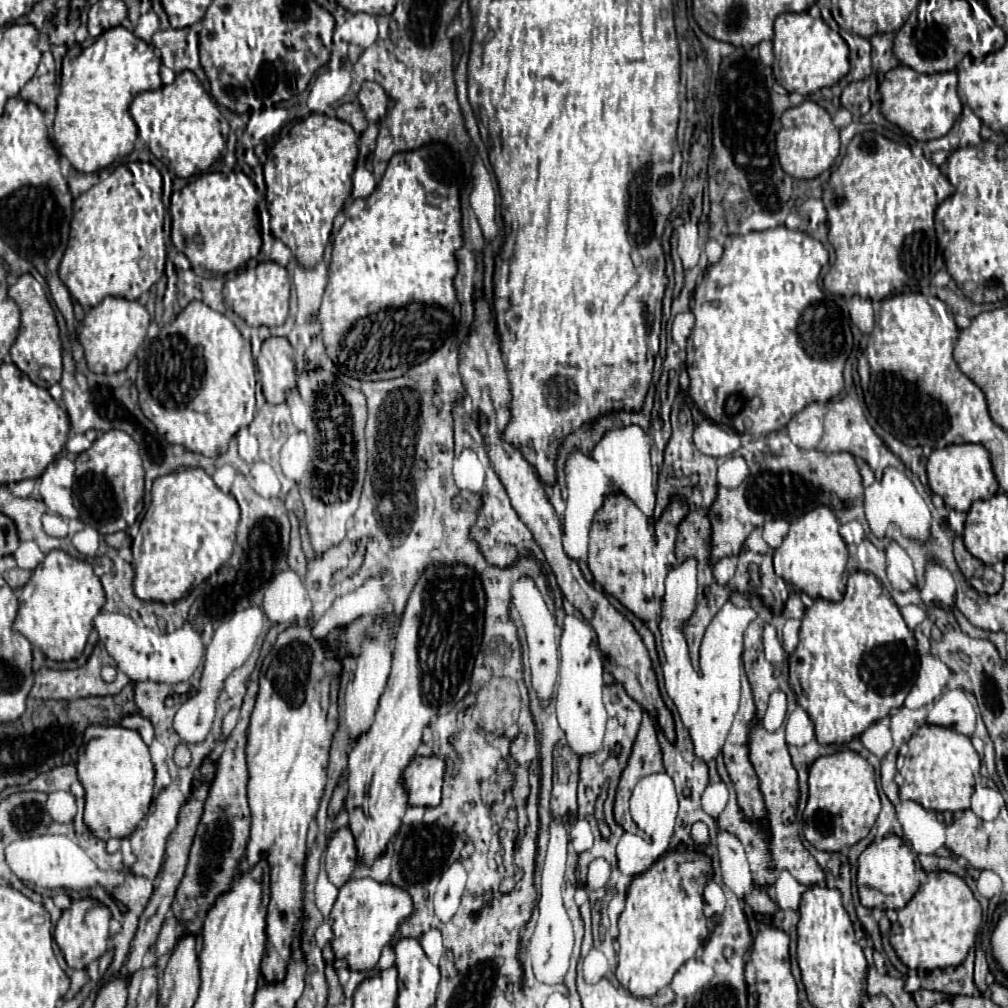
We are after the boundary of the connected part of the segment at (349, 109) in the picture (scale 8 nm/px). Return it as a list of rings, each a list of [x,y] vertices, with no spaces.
[[[355,100],[355,102],[347,102],[347,104],[341,104],[337,108],[337,118],[349,122],[353,126],[353,130],[357,132],[357,136],[361,136],[361,132],[367,128],[367,118],[365,118],[365,112],[361,108],[361,104]]]

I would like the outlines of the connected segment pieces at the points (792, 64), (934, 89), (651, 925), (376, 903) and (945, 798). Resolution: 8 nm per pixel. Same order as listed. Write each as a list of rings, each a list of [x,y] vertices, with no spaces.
[[[807,12],[777,16],[774,22],[773,51],[775,80],[779,80],[787,92],[799,92],[801,96],[835,86],[849,72],[847,42],[821,18],[811,18]]]
[[[899,66],[887,72],[883,84],[879,84],[879,92],[881,92],[881,114],[915,140],[925,142],[945,136],[962,113],[963,104],[957,96],[955,71],[919,74],[913,68]]]
[[[677,846],[675,852],[659,858],[651,870],[633,878],[625,910],[619,918],[617,980],[635,998],[655,996],[661,988],[669,986],[673,974],[709,938],[703,914],[703,888],[709,878],[709,856],[687,846]]]
[[[371,878],[349,880],[343,888],[339,888],[339,896],[329,914],[333,940],[331,948],[335,958],[343,958],[347,968],[353,972],[373,970],[379,962],[379,954],[383,946],[387,946],[397,930],[397,924],[403,922],[413,912],[411,896],[391,884],[379,884]]]
[[[921,726],[917,734],[909,740],[909,754],[899,755],[897,758],[896,782],[899,786],[899,798],[901,800],[913,800],[921,804],[923,808],[937,810],[937,812],[957,812],[957,810],[967,810],[969,800],[975,788],[975,782],[982,779],[980,774],[981,760],[979,754],[975,752],[971,738],[943,726]]]

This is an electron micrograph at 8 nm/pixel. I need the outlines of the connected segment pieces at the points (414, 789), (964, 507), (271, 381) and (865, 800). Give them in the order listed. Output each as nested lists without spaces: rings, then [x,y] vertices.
[[[417,756],[403,772],[403,784],[407,784],[409,806],[437,806],[441,802],[445,762],[437,756]]]
[[[951,444],[947,448],[933,450],[927,458],[925,470],[931,492],[941,496],[949,508],[959,512],[967,512],[975,500],[987,500],[997,492],[989,452],[981,444]]]
[[[275,336],[265,340],[257,358],[257,368],[267,402],[285,402],[287,392],[295,386],[295,360],[289,340]]]
[[[841,750],[831,756],[821,756],[811,766],[808,776],[809,794],[805,820],[805,838],[817,850],[841,852],[863,840],[877,820],[881,810],[875,770],[873,766],[853,750]]]

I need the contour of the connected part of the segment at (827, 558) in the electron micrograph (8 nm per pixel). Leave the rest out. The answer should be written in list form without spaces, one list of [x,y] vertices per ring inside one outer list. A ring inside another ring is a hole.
[[[817,506],[815,510],[807,512],[799,520],[795,520],[779,548],[773,548],[775,556],[775,572],[797,586],[801,592],[809,594],[811,598],[823,598],[831,602],[839,602],[845,592],[845,566],[847,566],[847,546],[839,534],[839,522],[829,506]]]

